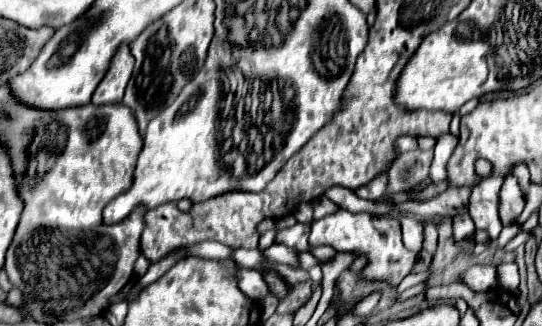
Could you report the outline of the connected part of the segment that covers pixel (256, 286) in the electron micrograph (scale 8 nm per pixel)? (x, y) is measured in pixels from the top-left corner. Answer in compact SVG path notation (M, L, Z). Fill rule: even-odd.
M238 266L236 270L236 278L240 282L240 290L244 290L244 294L248 298L254 298L256 302L264 300L268 296L268 290L266 290L266 284L260 276L258 270L252 270L252 268L242 268Z

